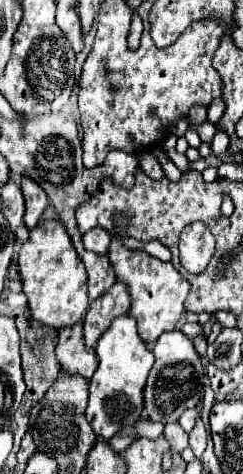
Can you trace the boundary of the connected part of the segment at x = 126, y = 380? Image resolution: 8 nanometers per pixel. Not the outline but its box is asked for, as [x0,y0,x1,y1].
[87,315,155,439]

